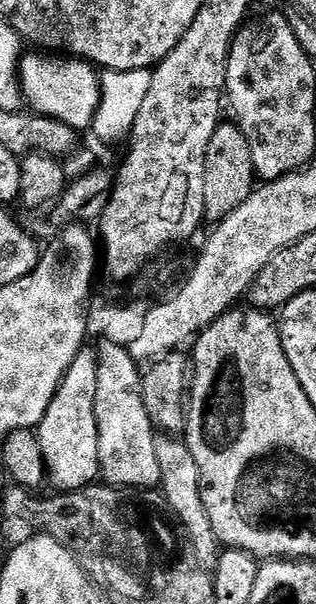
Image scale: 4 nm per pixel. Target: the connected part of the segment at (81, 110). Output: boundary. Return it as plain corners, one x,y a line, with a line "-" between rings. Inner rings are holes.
65,54
22,55
19,61
19,83
24,103
36,115
49,116
78,130
92,129
97,106
101,101
101,79
94,65
87,60

